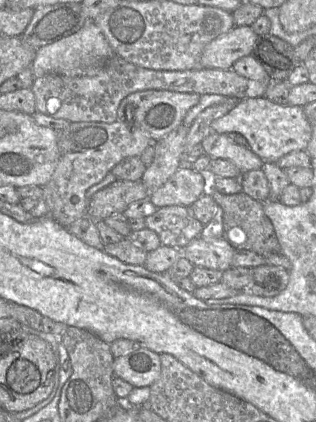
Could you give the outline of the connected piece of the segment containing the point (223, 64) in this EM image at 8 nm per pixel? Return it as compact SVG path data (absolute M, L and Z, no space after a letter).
M234 26L209 42L201 56L204 69L231 69L240 58L251 53L258 35L251 26Z

